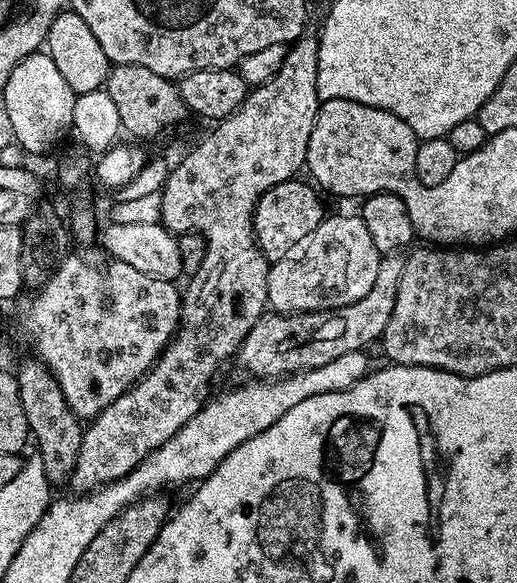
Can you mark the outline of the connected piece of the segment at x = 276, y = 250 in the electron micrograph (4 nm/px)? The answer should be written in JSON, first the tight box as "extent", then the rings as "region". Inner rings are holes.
{"extent":[252,178,326,262],"region":[[[300,178],[283,180],[281,184],[262,194],[252,212],[252,235],[256,237],[262,254],[270,262],[290,254],[294,246],[307,240],[309,234],[326,218],[324,204],[320,201],[321,193],[311,183],[308,184],[303,184]]]}

